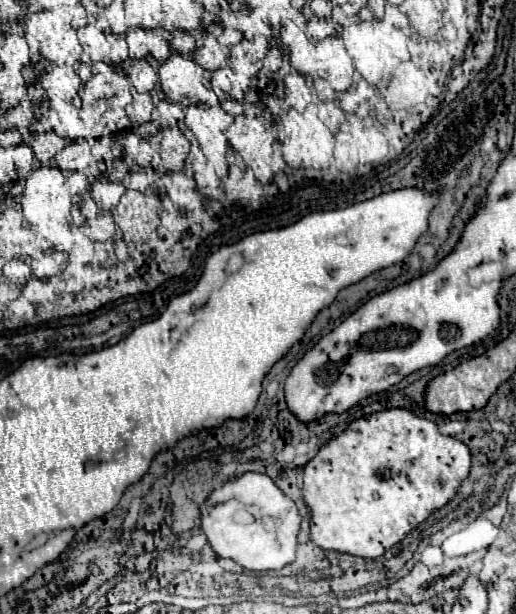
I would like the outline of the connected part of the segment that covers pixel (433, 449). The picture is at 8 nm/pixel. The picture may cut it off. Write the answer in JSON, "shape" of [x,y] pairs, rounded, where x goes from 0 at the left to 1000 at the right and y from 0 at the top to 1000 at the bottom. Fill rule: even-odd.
{"shape":[[[754,664],[703,678],[626,723],[610,746],[587,762],[587,814],[603,831],[603,879],[626,896],[649,896],[700,909],[742,906],[789,866],[808,860],[828,840],[866,821],[909,772],[909,730],[878,710],[859,710],[847,691],[812,681],[781,664]]]}

